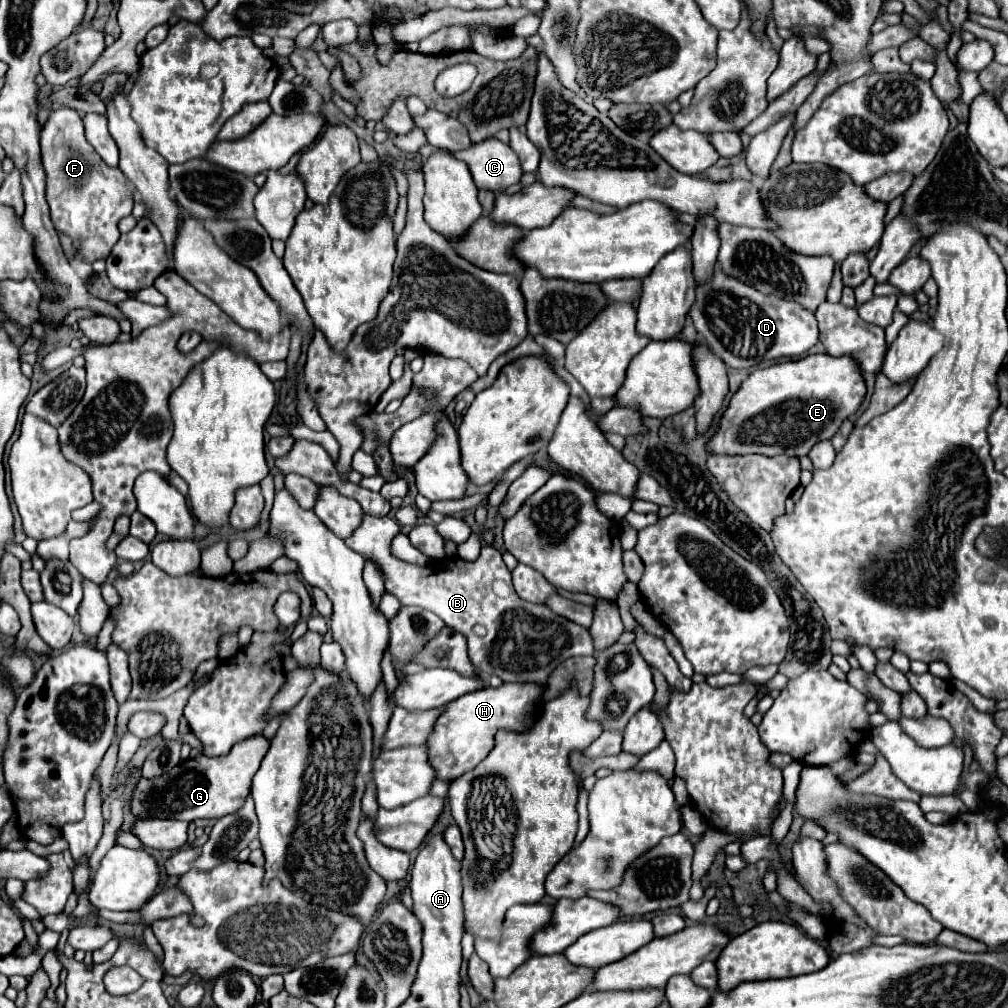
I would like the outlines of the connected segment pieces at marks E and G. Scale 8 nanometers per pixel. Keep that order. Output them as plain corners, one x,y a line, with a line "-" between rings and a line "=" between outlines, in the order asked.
807,355
799,361
757,369
733,393
707,451
721,455
807,455
817,441
831,439
839,431
839,425
859,409
863,397
865,381
847,357
=
253,735
233,745
229,755
223,757
197,755
195,759
183,761
159,777
153,779
141,777
133,789
129,811
135,819
153,817
153,819
179,819
189,823
195,821
197,817
219,819
223,815
235,813
243,805
251,789
251,779
259,769
265,749
269,749
269,741
263,735

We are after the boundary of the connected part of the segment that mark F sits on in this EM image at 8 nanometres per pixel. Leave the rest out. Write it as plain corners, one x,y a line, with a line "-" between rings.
61,107
51,113
41,129
41,159
49,183
51,221
57,233
69,235
75,243
75,251
83,259
105,259
119,239
119,219
131,215
135,195
133,185
119,169
107,167
101,161
85,139
83,117
71,107

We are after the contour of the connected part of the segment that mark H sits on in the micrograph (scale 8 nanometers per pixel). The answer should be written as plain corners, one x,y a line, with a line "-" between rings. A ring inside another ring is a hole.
503,683
501,687
483,687
473,693
465,693
445,705
427,739
427,755
437,779
453,781
461,773
467,773
477,763
481,763
489,749
493,749
493,737
497,729
525,729
531,721
539,695
541,685

